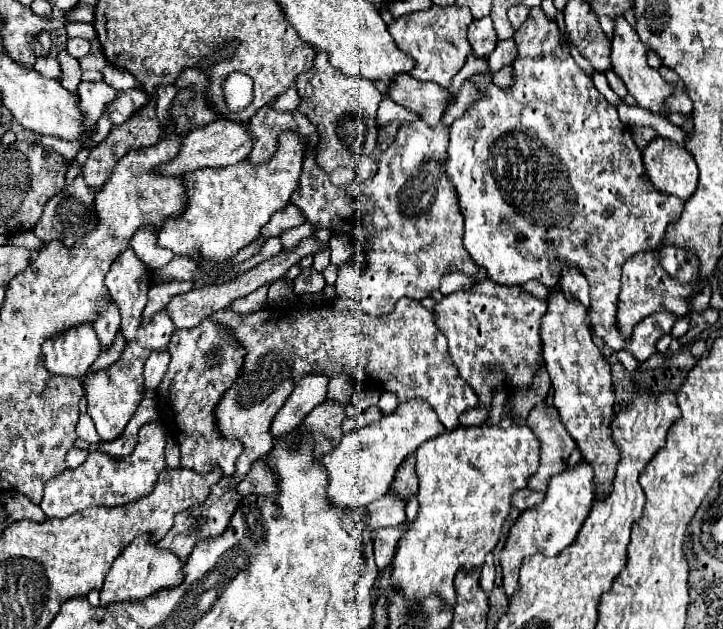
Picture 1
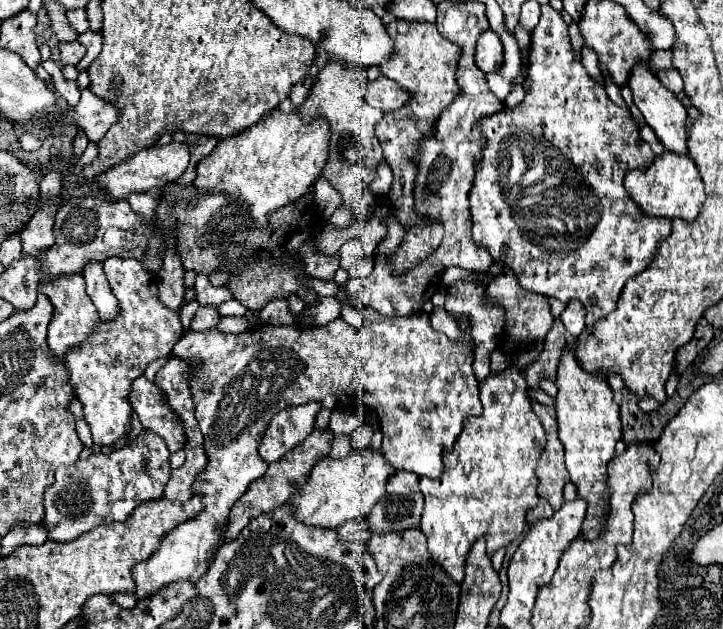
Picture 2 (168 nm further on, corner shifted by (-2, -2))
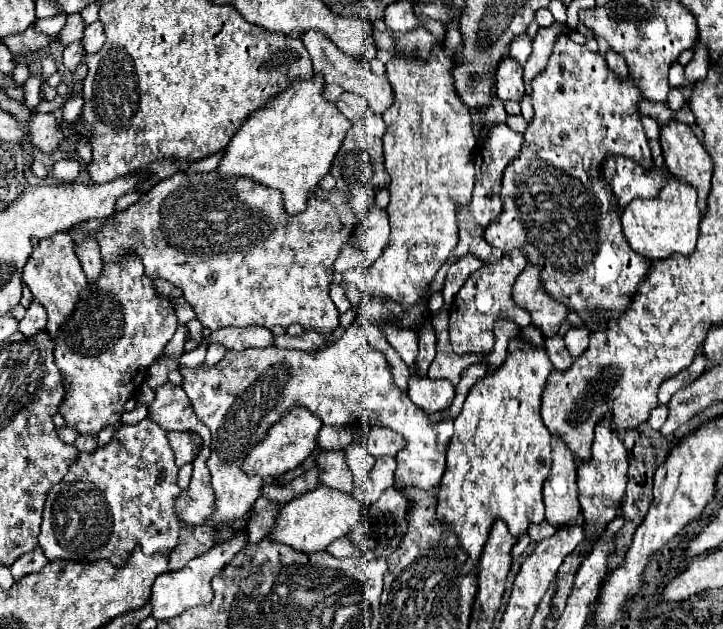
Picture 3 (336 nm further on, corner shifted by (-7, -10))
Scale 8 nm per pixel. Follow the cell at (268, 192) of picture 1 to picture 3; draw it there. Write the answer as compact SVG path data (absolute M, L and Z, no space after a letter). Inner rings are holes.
M318 74L316 80L290 84L286 92L280 92L256 110L226 146L216 172L220 176L250 178L266 188L278 188L284 200L284 212L302 212L310 192L328 174L346 130L350 128L350 122L338 108L322 98L322 88L324 80Z

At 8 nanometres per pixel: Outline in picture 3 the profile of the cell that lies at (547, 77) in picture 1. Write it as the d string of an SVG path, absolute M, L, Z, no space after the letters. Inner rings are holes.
M560 34L554 42L554 50L548 58L548 64L546 68L532 80L534 82L534 118L532 122L528 124L526 132L524 132L524 144L522 144L522 150L520 154L506 166L504 170L504 176L502 176L502 190L500 190L500 198L502 198L502 214L490 222L484 230L484 240L494 246L494 248L500 248L502 252L510 252L510 250L524 250L526 254L526 260L534 266L540 268L540 280L542 280L542 286L544 290L558 302L562 302L568 310L576 312L584 324L590 328L590 330L602 330L608 326L610 320L616 320L620 318L624 312L628 312L634 296L638 294L638 286L646 280L646 272L650 272L650 260L642 258L638 252L634 252L628 244L628 240L624 238L622 234L622 222L620 222L620 206L618 206L618 200L616 196L612 194L608 182L604 180L604 174L602 174L602 164L608 156L612 154L620 154L620 156L626 156L634 162L638 162L642 168L652 168L652 154L650 154L650 148L648 148L648 138L642 130L642 124L640 124L640 114L638 114L638 102L640 102L640 96L638 96L638 90L634 88L634 82L630 78L624 78L624 80L618 80L610 68L606 66L604 58L598 54L598 52L590 52L586 46L580 46L576 42L570 40L568 34Z

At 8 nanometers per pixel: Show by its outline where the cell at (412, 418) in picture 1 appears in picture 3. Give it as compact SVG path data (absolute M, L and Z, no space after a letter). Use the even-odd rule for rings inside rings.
M318 484L316 490L306 492L300 498L294 498L282 506L276 526L270 530L270 534L276 542L288 544L302 552L326 550L330 542L334 542L340 536L346 536L354 528L354 524L362 520L364 512L366 512L366 506L354 494L346 494L330 486Z

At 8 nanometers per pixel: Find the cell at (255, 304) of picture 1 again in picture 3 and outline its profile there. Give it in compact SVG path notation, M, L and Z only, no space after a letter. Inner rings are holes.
M210 344L204 364L216 364L216 360L222 358L224 354L226 354L226 346L224 346L224 344Z

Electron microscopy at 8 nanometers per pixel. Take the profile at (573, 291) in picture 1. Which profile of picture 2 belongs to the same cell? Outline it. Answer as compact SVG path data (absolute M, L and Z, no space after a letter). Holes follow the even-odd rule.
M577 300L567 304L565 312L561 314L561 320L567 328L569 338L577 338L585 330L585 308L583 308L583 304Z

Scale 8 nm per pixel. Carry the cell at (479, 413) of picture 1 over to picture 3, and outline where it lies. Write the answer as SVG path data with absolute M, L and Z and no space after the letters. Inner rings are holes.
M510 252L500 262L482 266L480 270L472 272L460 292L456 294L452 308L450 308L450 342L456 354L466 352L482 352L490 354L494 346L494 324L498 320L516 322L520 328L530 324L530 314L518 308L512 300L512 286L522 268L526 266L526 256L522 252Z

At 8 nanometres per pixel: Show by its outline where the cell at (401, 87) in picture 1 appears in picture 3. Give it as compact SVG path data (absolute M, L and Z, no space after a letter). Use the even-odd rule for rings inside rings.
M306 32L302 36L302 40L304 40L304 46L306 46L306 50L308 50L310 58L312 58L314 72L322 74L326 84L338 84L344 90L352 90L352 92L362 94L368 100L374 114L384 114L390 108L390 104L394 100L394 92L392 92L388 80L384 76L376 76L366 62L354 60L352 56L346 56L332 40L326 40L326 36L322 36L320 32Z

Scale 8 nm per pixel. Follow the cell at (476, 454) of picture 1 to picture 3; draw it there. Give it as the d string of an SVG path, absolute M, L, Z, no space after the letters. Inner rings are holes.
M516 338L508 344L506 362L492 374L480 378L468 392L460 414L454 418L454 436L446 448L446 472L438 488L436 516L444 528L452 530L458 538L458 548L468 554L462 574L472 572L480 560L482 548L496 520L508 522L508 530L514 538L526 534L526 528L544 520L542 484L550 472L550 432L540 418L540 396L546 378L552 370L552 362L546 356L544 346L522 344Z

